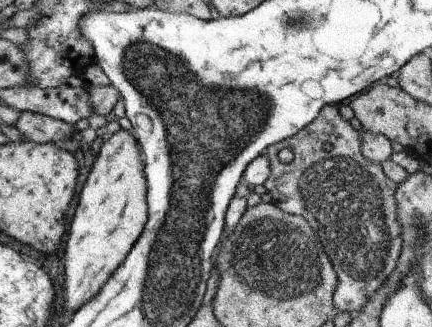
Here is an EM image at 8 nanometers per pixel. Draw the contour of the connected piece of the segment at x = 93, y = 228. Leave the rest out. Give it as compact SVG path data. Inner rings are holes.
M130 130L114 132L101 145L88 178L80 191L78 206L64 247L64 309L78 311L88 303L110 275L122 265L148 221L144 161L138 141Z

